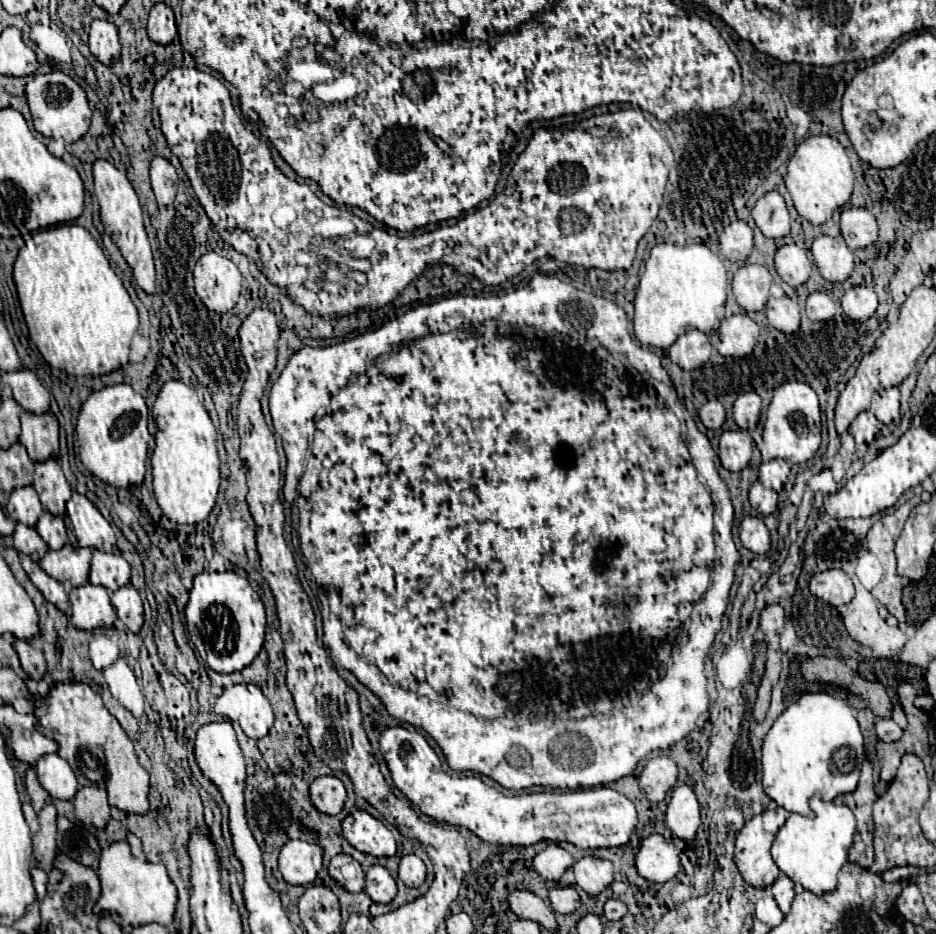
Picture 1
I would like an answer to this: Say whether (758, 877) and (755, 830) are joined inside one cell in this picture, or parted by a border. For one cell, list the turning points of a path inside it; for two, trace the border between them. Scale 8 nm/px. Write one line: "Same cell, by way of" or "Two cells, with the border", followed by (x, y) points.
Same cell, by way of (752, 872)

